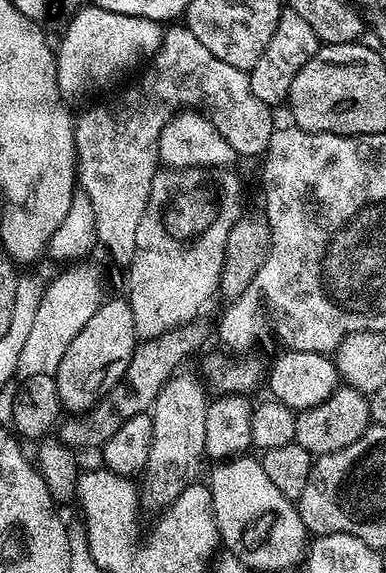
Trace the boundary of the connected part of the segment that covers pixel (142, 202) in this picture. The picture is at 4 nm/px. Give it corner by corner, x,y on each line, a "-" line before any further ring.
175,23
164,28
159,50
155,52
154,57
150,58
149,64
142,73
143,78
136,85
129,86
116,101
107,101
104,105
91,105
73,121
77,185
82,196
87,197
93,207
98,244
101,247
103,244
104,251
120,267
130,265
133,259
133,251
137,243
137,223
141,223
141,215
145,215
151,184
161,165
159,159
161,131
165,131
165,127
176,117
176,114
198,111
207,117
213,123
213,127
221,131
225,143
229,143
229,147
233,147
233,151
240,158
255,156
258,158
266,153
269,139
277,128
275,117
271,114
274,113
272,106
261,103
257,95
253,95
250,76
244,70
229,67
229,63
221,63
221,59
217,59
213,51
208,51
199,42
197,35
193,35
193,31
187,29
186,24

